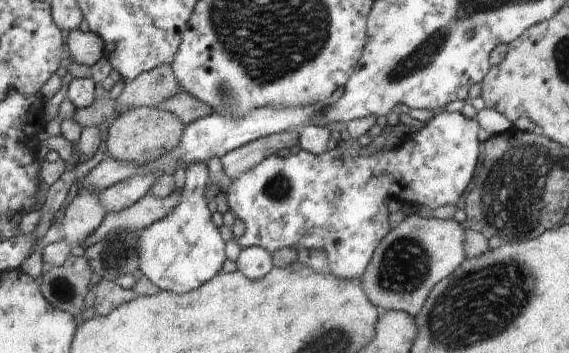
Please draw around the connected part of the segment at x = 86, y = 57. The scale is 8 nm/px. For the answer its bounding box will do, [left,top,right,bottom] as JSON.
[67,29,103,67]

